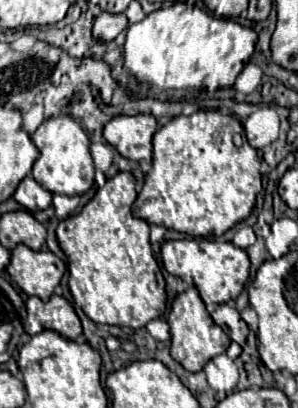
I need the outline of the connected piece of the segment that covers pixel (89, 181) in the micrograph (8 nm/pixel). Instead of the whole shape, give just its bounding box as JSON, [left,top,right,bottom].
[32,116,94,196]

